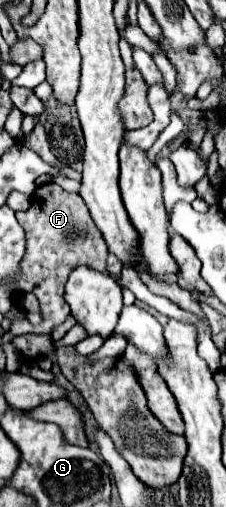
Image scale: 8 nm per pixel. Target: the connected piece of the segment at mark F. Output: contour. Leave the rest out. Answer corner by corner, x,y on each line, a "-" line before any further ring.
54,182
40,186
32,196
30,210
16,212
16,218
26,230
26,254
20,270
20,290
28,290
38,298
42,308
42,324
48,322
46,328
54,330
70,314
70,306
66,306
62,298
68,274
78,266
88,266
108,274
106,240
96,228
84,200
78,194
62,190

